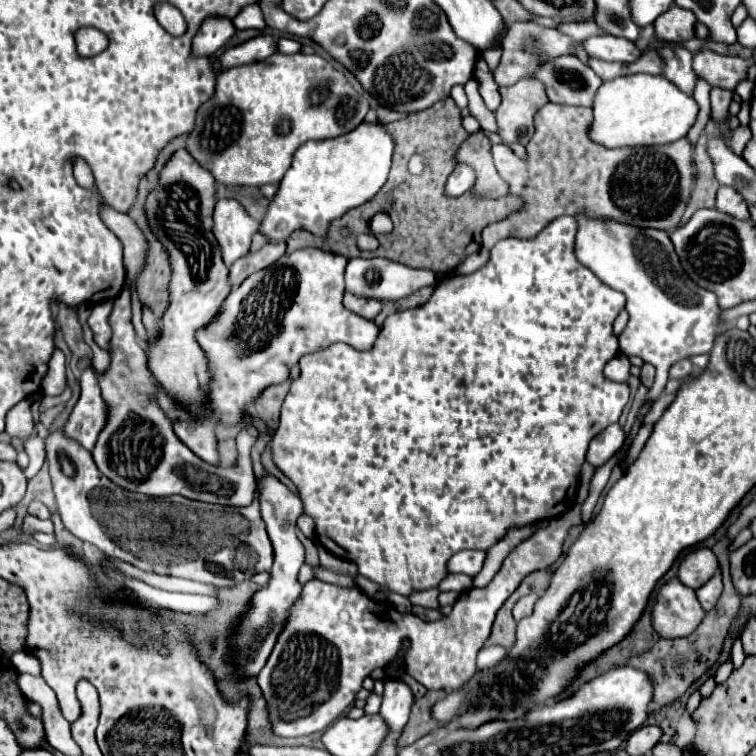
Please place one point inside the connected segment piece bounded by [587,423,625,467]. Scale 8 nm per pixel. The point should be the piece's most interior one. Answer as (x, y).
(603, 447)

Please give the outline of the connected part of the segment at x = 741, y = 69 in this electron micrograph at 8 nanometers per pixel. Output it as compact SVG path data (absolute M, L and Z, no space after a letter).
M699 51L693 59L695 73L705 79L711 87L735 89L739 81L747 79L747 69L755 59L741 59L731 55L717 55L713 51Z

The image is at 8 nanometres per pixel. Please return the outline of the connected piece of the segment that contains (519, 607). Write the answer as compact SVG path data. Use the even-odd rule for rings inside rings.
M525 595L525 597L521 597L521 599L515 603L515 607L513 607L513 617L515 617L515 621L531 615L535 601L537 601L537 595Z

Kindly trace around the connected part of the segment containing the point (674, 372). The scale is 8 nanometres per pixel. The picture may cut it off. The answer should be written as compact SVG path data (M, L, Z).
M683 359L681 363L675 363L675 365L671 367L669 377L671 377L671 379L683 379L683 377L687 377L687 375L691 373L691 369L693 369L693 363L691 363L689 359Z

